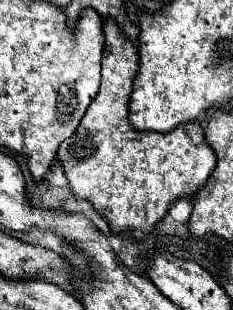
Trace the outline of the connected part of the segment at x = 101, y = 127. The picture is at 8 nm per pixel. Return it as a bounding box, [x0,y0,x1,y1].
[57,21,215,241]

